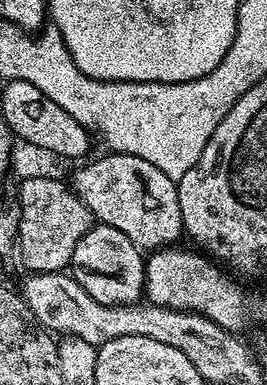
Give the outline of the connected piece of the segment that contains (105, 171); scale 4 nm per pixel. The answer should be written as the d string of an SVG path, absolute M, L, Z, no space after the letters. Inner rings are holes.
M114 151L108 152L106 155L108 157L99 157L99 158L96 159L96 161L88 160L86 163L83 163L83 164L87 164L88 163L88 165L81 166L80 169L77 170L76 173L73 174L71 178L69 178L69 184L71 186L72 191L74 191L75 194L79 198L81 198L81 200L84 203L87 204L87 210L89 210L91 212L92 218L94 218L94 220L96 222L102 223L104 225L108 225L109 227L113 227L117 231L121 231L121 235L125 235L141 251L154 251L154 250L161 249L161 248L164 248L164 247L174 246L176 244L176 242L178 242L178 241L175 241L175 240L177 240L179 236L182 238L184 236L184 233L185 233L185 230L183 228L183 220L181 219L181 203L179 202L179 186L178 186L178 184L173 180L172 177L170 177L169 175L165 175L165 171L157 171L157 167L153 167L153 163L145 163L145 159L141 159L137 155L129 155L128 153L117 153L117 152L114 152Z

